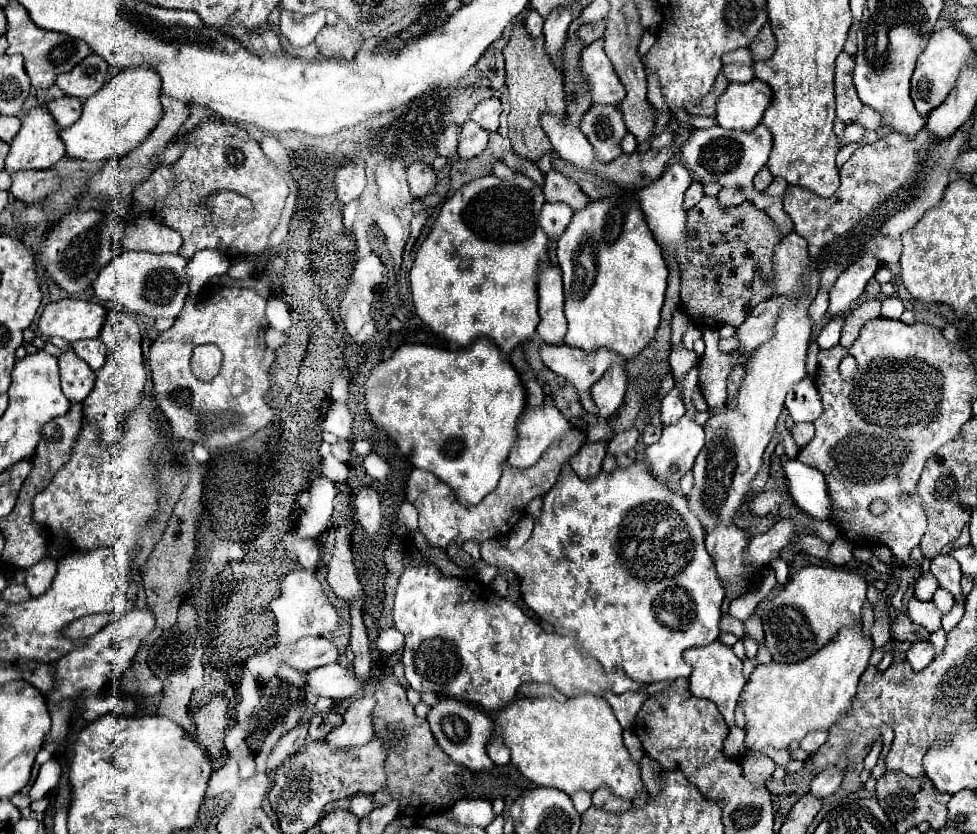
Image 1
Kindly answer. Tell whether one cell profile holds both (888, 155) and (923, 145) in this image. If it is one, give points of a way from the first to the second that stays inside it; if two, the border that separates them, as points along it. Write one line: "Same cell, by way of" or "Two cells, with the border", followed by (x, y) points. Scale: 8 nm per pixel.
Same cell, by way of (904, 149)

